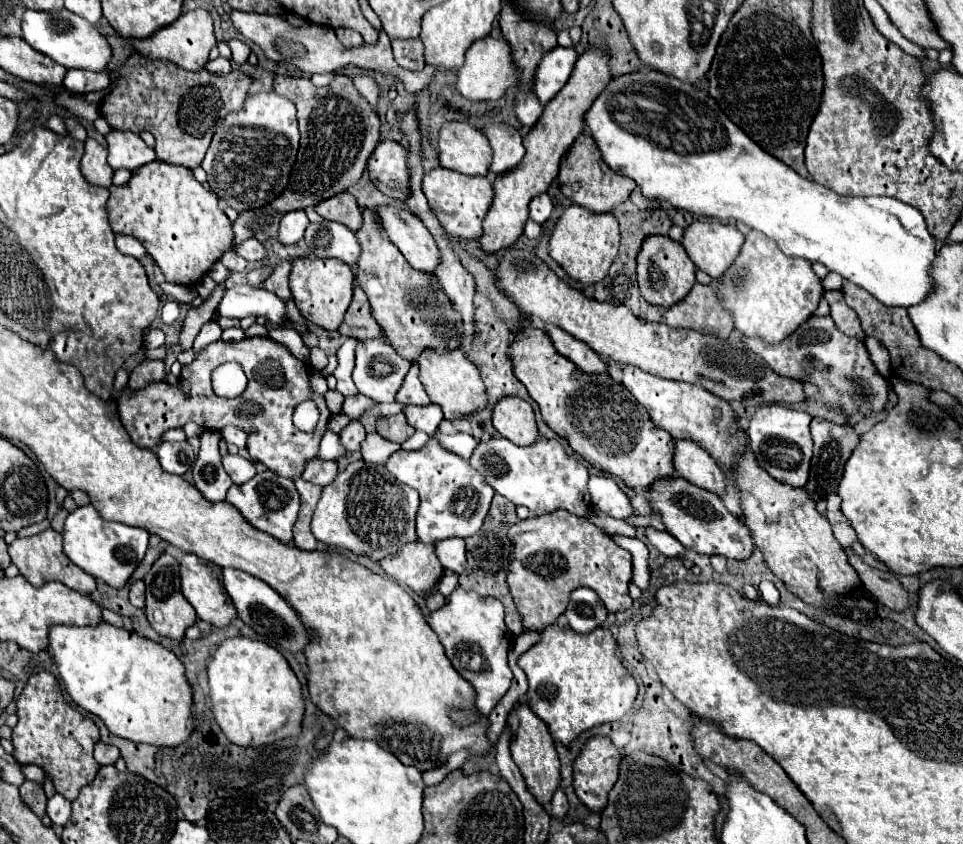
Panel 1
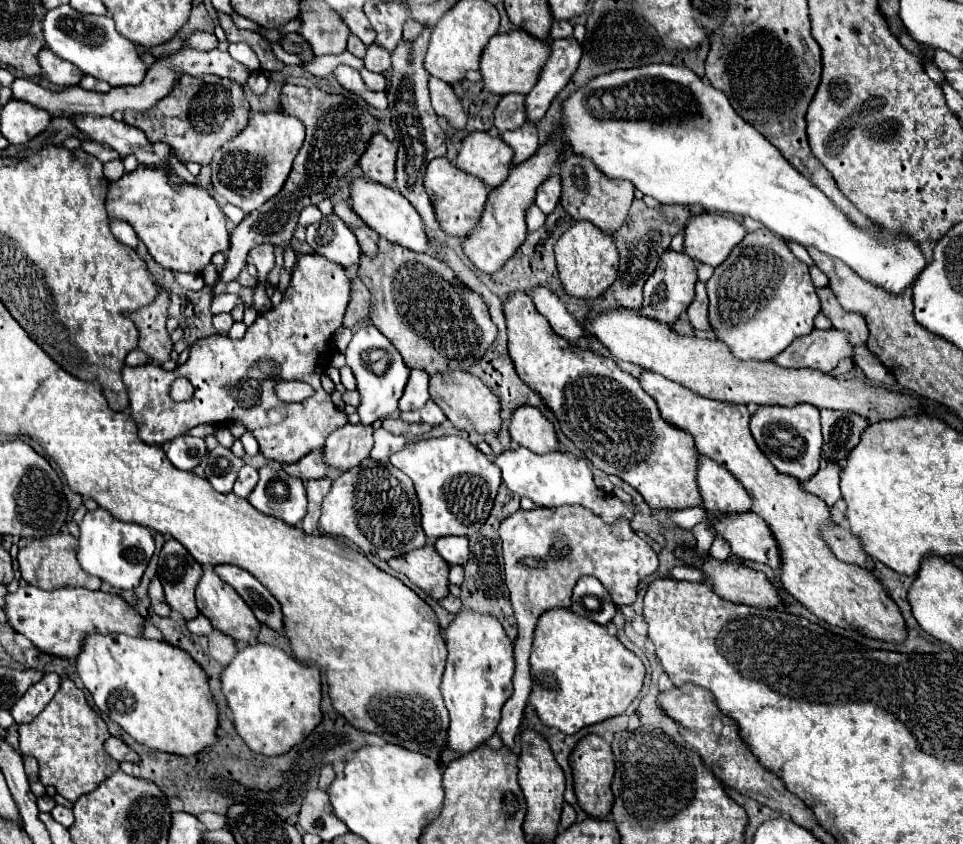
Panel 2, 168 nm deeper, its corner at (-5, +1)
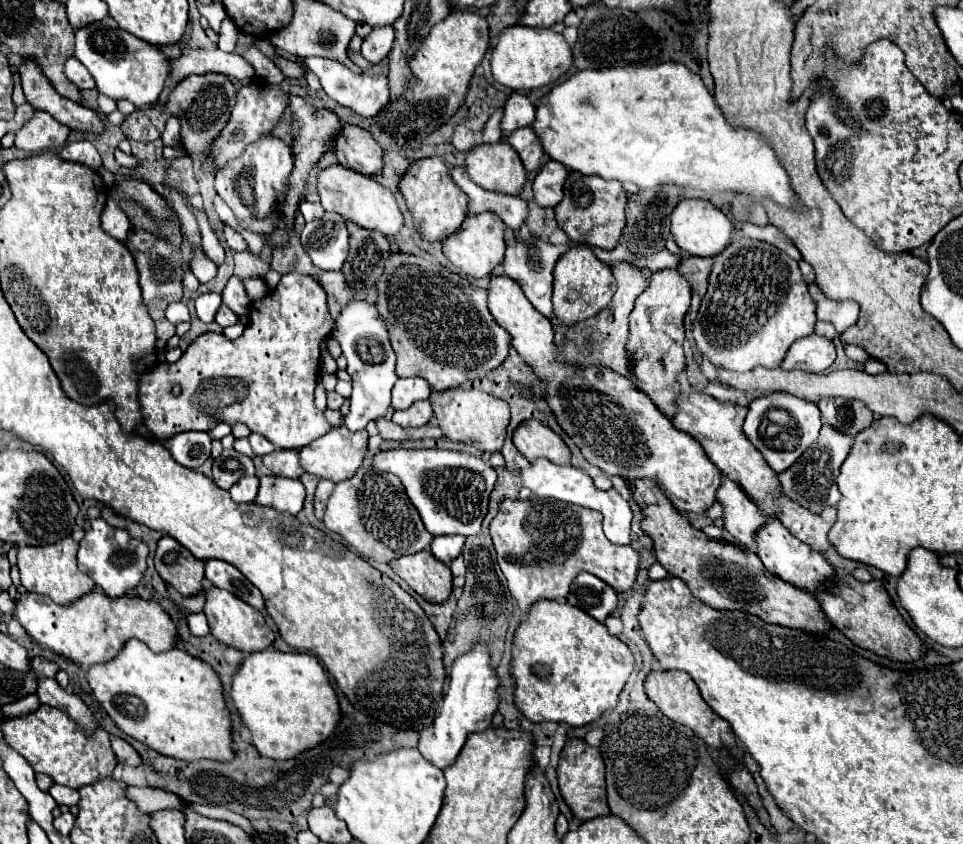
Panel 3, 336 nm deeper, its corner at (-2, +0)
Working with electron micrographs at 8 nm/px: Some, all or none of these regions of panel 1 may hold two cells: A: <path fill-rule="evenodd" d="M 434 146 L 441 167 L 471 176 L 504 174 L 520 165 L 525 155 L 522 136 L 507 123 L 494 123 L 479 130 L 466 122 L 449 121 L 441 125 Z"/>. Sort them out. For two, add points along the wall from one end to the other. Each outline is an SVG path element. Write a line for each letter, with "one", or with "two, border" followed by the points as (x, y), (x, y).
A: two, border (483, 130), (483, 135), (491, 149), (491, 160), (488, 168), (490, 174)

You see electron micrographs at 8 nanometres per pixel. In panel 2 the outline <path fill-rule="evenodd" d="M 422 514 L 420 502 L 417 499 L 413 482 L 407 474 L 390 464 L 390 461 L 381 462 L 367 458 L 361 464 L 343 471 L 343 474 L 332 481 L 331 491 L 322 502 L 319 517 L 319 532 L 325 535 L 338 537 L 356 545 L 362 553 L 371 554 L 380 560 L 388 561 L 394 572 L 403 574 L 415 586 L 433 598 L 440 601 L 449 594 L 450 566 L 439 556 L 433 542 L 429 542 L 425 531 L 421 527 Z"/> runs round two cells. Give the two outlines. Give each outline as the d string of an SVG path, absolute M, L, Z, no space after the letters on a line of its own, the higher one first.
M367 458L354 468L343 471L341 476L332 481L331 491L322 502L318 527L319 532L325 535L339 539L345 536L345 541L356 545L364 555L371 554L380 560L388 561L404 556L405 553L421 548L429 542L421 527L421 519L420 502L411 478L390 464L390 461L384 463Z
M433 542L411 550L404 556L388 560L388 566L394 572L407 576L435 601L440 601L449 594L450 566L439 556Z

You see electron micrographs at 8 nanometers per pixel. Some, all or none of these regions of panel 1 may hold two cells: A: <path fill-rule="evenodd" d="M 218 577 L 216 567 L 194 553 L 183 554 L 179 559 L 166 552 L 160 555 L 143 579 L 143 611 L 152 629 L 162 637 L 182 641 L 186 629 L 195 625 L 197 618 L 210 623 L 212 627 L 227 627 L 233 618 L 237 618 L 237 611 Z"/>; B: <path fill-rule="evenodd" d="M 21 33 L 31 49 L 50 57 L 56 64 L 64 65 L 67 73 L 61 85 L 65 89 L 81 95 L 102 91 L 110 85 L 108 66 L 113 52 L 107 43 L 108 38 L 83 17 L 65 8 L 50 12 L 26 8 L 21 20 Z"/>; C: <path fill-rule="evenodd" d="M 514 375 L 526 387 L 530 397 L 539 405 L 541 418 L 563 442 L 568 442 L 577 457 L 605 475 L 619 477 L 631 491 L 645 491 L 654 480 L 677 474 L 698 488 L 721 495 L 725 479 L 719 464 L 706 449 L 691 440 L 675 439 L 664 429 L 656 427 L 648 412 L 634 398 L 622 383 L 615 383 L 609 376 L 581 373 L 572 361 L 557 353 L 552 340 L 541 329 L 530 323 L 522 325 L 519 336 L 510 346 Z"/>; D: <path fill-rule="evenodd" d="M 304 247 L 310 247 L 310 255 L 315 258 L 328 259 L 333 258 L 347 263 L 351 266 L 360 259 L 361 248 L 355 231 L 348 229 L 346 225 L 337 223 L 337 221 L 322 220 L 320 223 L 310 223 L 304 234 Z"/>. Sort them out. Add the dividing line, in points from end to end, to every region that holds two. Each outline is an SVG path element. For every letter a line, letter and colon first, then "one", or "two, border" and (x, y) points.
A: two, border (179, 559), (178, 572), (181, 594), (195, 611), (197, 617)
B: two, border (67, 70), (70, 68), (81, 68), (91, 71), (107, 71)
C: two, border (674, 438), (672, 467), (675, 473)
D: one

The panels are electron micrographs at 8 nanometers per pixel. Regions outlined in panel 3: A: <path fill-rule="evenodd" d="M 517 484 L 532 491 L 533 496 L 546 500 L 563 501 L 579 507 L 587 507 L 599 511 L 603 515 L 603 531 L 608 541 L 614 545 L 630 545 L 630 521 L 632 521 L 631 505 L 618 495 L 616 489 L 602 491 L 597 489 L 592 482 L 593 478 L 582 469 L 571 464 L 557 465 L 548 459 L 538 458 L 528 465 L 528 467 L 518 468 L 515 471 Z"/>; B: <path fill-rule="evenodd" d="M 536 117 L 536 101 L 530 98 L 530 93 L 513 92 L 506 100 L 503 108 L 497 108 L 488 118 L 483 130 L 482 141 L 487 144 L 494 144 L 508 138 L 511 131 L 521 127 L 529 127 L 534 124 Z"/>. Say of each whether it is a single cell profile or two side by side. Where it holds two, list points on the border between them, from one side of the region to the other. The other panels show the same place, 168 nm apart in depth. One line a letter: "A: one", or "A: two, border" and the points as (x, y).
A: one
B: two, border (503, 107), (500, 123), (503, 139)

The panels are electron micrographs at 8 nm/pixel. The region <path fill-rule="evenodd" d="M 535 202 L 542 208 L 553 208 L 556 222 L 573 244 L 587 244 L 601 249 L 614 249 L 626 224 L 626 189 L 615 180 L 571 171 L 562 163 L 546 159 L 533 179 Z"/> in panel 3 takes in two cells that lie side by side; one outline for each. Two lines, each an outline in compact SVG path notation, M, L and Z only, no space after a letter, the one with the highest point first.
M546 159L533 179L535 202L542 208L553 208L563 199L563 186L569 169L562 163Z
M569 170L563 186L563 199L553 207L556 222L573 244L587 244L604 250L614 249L619 244L626 224L627 196L626 189L619 181Z

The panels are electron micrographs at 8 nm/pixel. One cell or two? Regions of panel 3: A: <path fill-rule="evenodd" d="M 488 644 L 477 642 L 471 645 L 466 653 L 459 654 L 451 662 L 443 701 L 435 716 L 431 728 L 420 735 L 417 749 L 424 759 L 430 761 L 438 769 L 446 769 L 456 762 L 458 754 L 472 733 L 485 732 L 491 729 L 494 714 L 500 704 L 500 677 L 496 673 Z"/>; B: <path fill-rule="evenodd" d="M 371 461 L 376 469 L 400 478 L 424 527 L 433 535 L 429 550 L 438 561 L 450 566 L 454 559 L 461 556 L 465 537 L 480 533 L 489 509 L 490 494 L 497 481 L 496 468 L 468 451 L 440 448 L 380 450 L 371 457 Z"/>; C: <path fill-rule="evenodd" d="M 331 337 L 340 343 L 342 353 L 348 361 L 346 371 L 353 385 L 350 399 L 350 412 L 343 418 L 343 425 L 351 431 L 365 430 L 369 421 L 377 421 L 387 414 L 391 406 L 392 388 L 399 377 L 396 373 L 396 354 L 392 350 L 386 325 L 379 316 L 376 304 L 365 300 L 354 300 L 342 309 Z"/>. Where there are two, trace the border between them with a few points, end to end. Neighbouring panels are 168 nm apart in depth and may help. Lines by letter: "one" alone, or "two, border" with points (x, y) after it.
A: one
B: two, border (433, 537), (437, 535), (458, 534), (464, 538)
C: one

